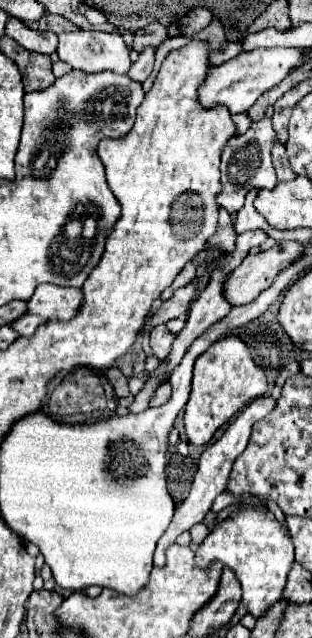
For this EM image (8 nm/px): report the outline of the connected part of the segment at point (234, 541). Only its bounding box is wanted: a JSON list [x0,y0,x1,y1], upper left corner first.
[196,509,294,619]

